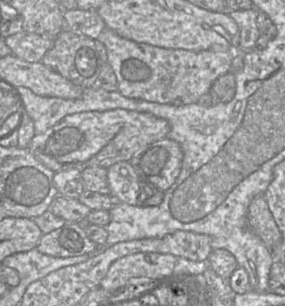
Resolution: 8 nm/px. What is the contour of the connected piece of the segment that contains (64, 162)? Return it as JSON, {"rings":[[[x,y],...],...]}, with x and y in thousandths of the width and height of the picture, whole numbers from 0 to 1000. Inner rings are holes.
{"rings":[[[442,356],[305,363],[228,379],[147,438],[123,438],[98,487],[186,562],[351,542],[382,549],[404,533],[456,526],[516,474],[579,451],[596,405],[572,386],[523,369]]]}

